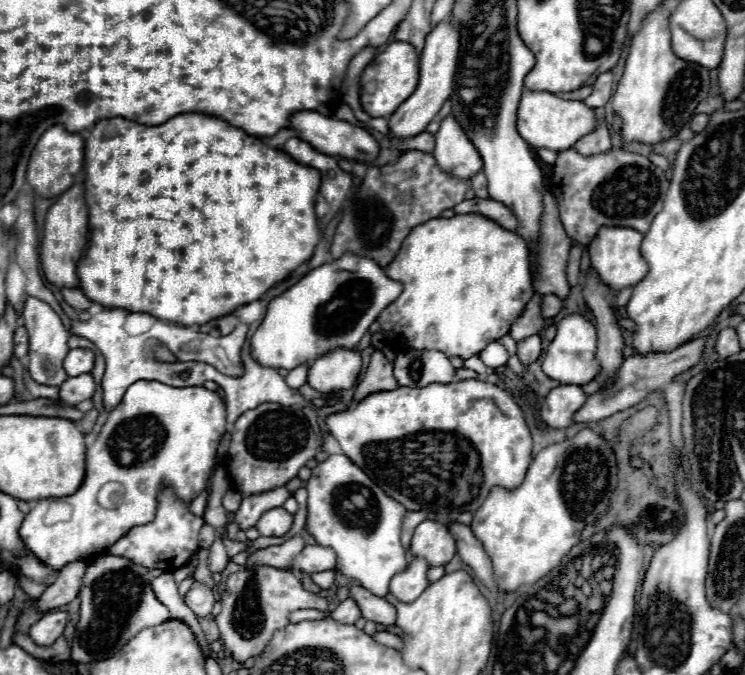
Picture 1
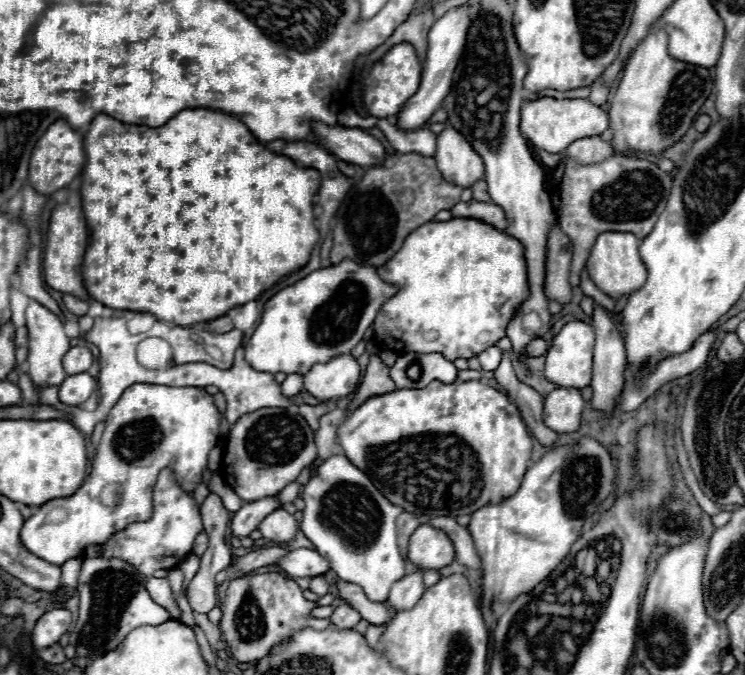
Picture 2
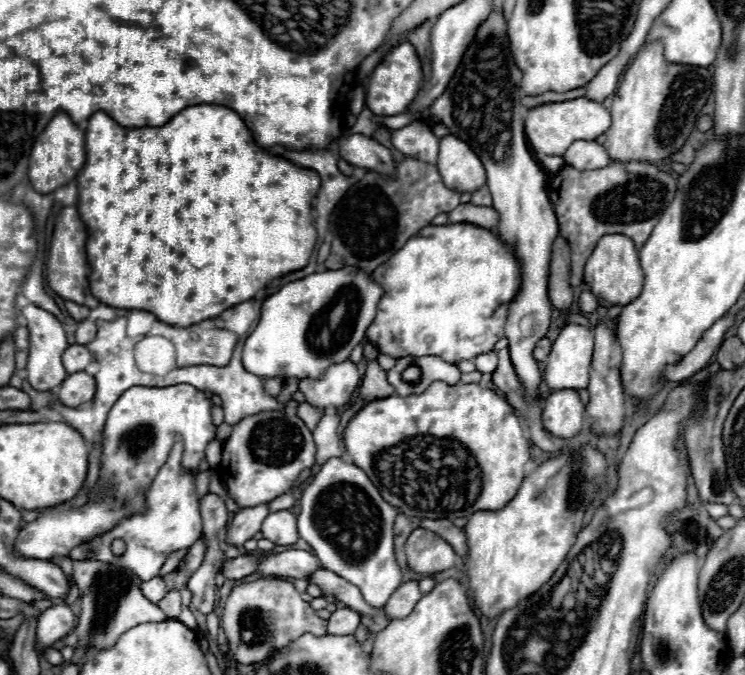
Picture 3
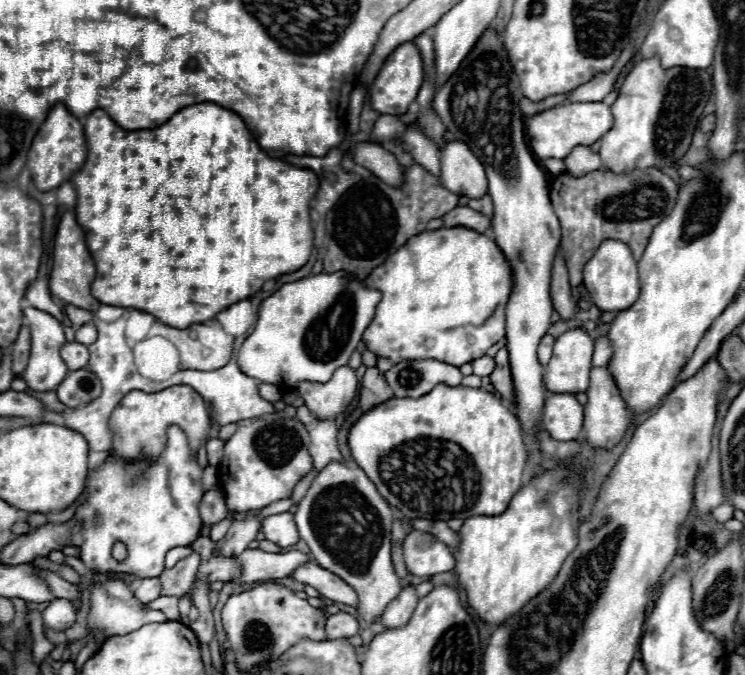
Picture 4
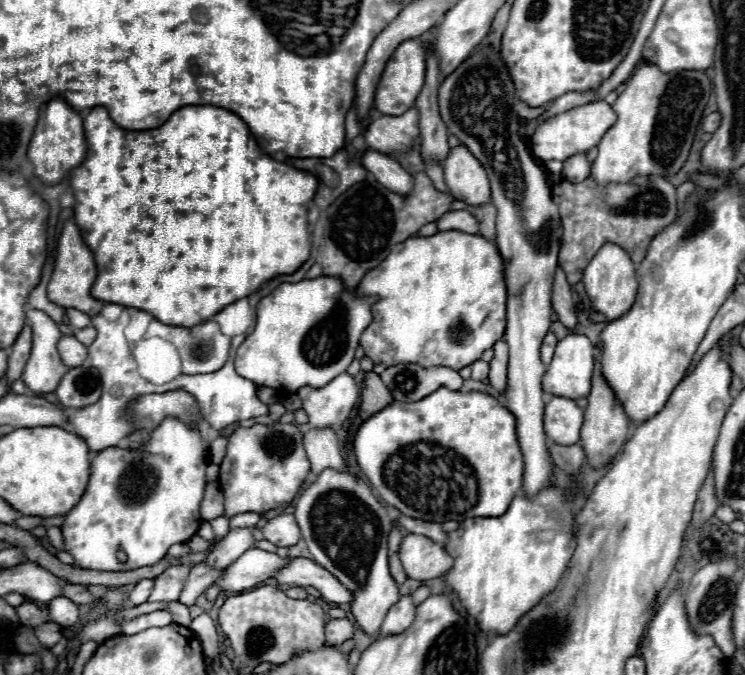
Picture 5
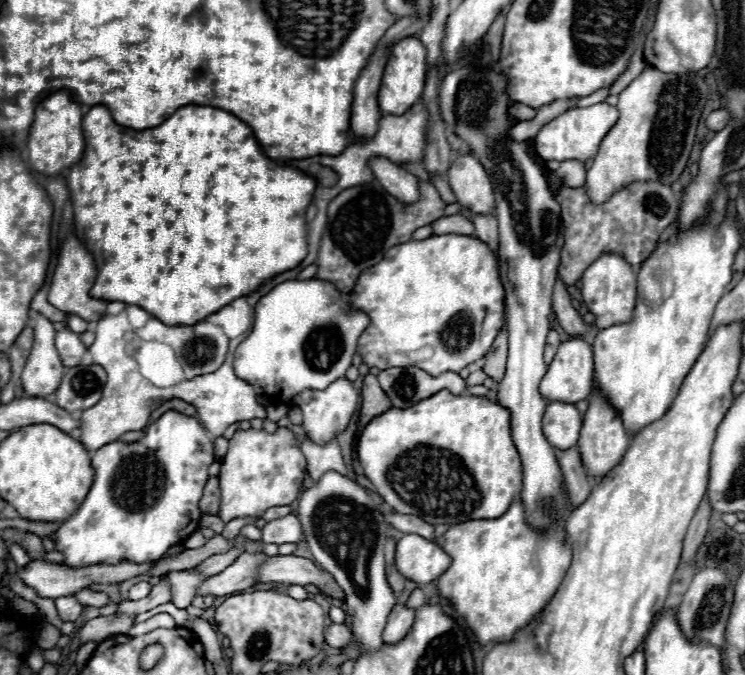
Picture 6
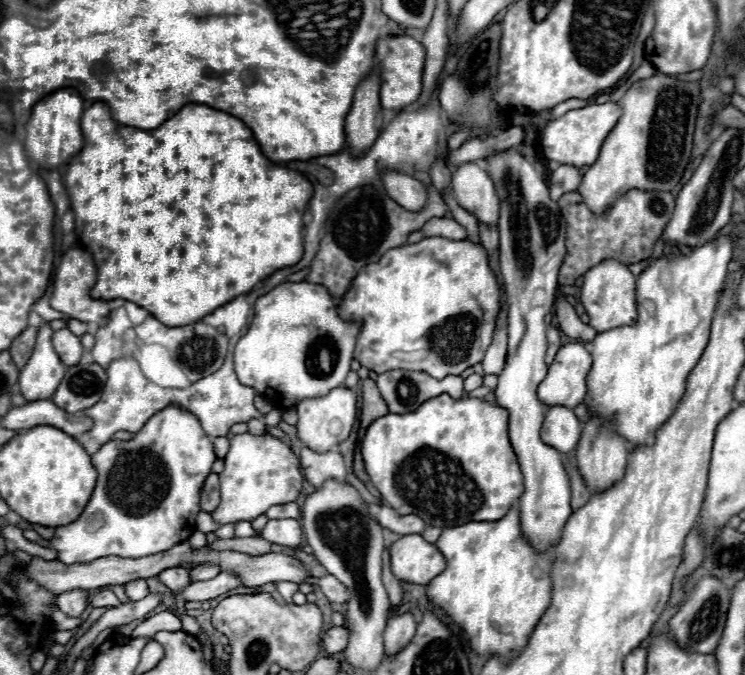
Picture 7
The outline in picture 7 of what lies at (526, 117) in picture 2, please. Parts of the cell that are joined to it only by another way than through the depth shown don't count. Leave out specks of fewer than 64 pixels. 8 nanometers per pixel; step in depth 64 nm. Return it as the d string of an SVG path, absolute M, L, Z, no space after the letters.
M614 102L590 104L580 110L570 110L564 116L550 120L540 130L540 152L546 160L572 164L578 168L590 166L590 164L594 164L594 158L598 158L598 150L600 150L606 134L616 126L620 116L622 116L622 110Z

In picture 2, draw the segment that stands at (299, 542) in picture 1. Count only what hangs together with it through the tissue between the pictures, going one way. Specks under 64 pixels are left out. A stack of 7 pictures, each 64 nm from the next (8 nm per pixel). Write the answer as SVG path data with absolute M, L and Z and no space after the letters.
M270 546L270 548L258 548L246 556L240 556L238 562L234 564L240 574L250 574L256 568L264 568L264 566L274 566L278 564L290 550L288 548L280 548L280 546Z

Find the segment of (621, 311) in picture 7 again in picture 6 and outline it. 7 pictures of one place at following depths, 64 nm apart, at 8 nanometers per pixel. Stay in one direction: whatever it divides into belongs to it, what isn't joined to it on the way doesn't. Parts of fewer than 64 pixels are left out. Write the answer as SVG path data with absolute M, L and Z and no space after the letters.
M604 252L594 260L582 276L582 296L588 304L588 310L596 316L596 326L606 328L618 322L628 322L636 302L636 274L632 264L628 264L618 252Z

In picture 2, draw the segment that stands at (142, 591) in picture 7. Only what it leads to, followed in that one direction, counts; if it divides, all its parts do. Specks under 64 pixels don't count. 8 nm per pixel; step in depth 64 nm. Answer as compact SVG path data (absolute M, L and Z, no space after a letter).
M150 578L148 584L146 584L146 590L154 598L154 602L158 602L160 606L164 606L170 612L170 618L180 618L182 616L182 610L174 600L168 578Z

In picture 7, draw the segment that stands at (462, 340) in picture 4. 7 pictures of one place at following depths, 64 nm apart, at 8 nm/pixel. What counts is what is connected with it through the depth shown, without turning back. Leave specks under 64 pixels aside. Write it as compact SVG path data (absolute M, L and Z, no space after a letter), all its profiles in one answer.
M424 238L416 244L406 244L406 246L398 246L388 250L374 266L364 266L358 276L354 278L350 290L344 294L342 304L338 306L338 312L342 314L342 318L346 320L358 320L362 322L362 330L358 334L356 340L356 352L354 358L366 366L368 370L374 370L378 374L386 372L386 370L422 370L426 374L430 374L432 378L444 378L446 374L462 374L466 368L474 366L476 362L482 362L490 342L492 342L492 334L496 328L496 318L500 312L500 286L496 282L496 276L488 264L488 254L484 250L484 246L474 244L470 240L450 240L450 238Z

